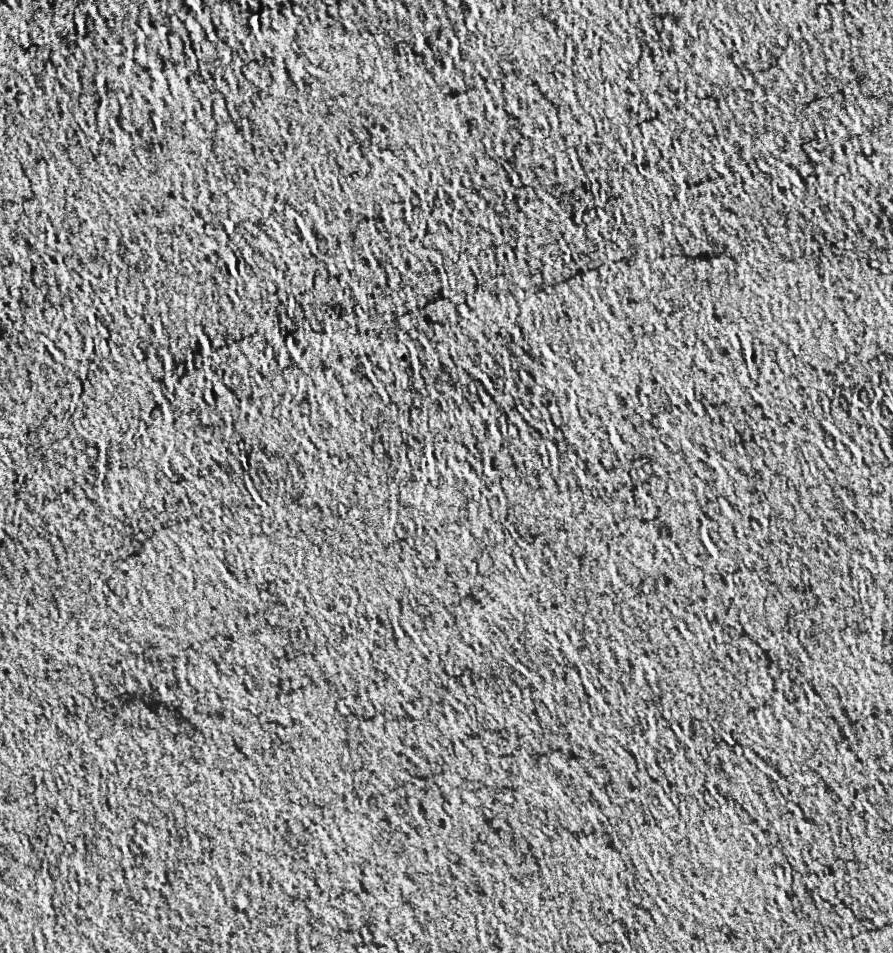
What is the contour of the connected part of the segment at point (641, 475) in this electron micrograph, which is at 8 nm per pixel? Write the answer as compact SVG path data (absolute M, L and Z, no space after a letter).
M640 458L636 460L632 466L630 466L630 486L646 480L646 476L650 476L654 470L652 470L652 464L646 460L646 458Z

